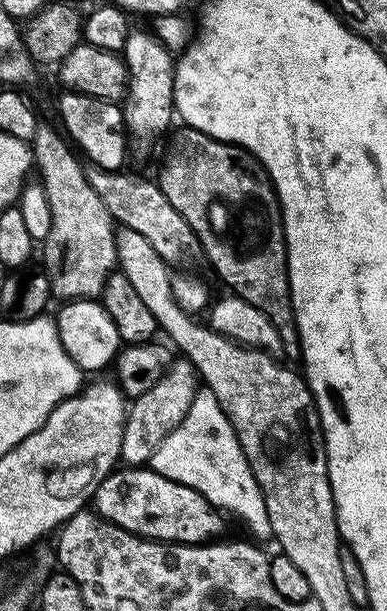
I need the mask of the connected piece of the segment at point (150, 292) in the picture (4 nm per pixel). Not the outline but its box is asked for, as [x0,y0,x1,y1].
[114,227,330,507]

